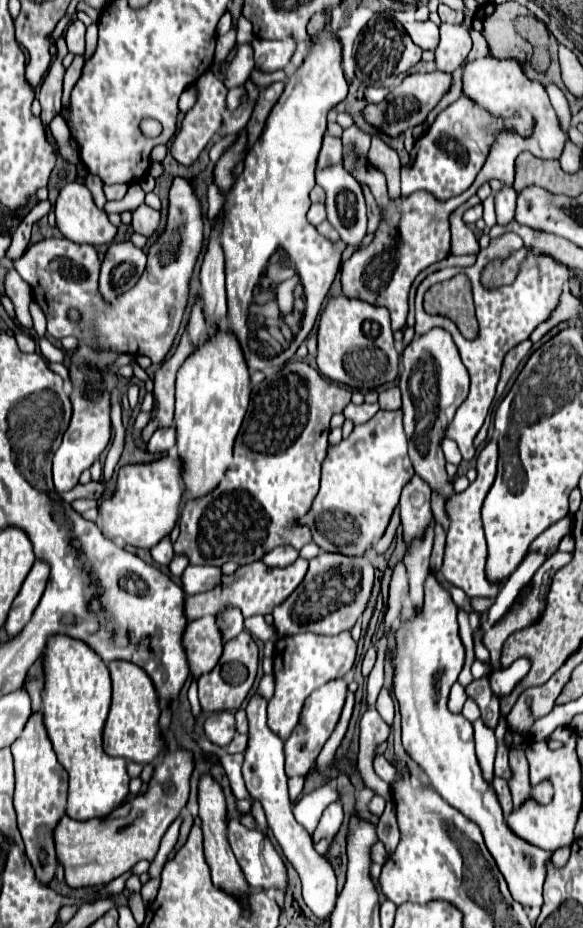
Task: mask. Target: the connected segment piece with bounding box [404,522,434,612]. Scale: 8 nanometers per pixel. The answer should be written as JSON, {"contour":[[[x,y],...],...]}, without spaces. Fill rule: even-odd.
{"contour":[[[434,522],[426,530],[424,540],[416,546],[412,546],[410,554],[404,556],[404,562],[408,566],[408,578],[410,578],[410,602],[420,612],[424,604],[424,582],[430,576],[430,550],[432,550],[432,538],[434,538]]]}

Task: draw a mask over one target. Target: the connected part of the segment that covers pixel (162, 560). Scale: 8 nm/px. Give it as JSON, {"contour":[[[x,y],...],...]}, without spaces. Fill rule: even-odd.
{"contour":[[[166,536],[160,544],[156,544],[152,550],[152,558],[154,562],[158,562],[160,566],[168,566],[172,562],[172,556],[174,556],[174,550],[172,550],[172,544],[170,544],[170,538]]]}

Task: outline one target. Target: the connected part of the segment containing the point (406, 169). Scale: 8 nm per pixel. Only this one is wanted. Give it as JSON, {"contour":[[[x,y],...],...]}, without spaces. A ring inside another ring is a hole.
{"contour":[[[462,96],[442,110],[426,134],[416,140],[414,150],[410,152],[410,162],[402,166],[402,196],[426,190],[436,200],[448,200],[462,194],[474,182],[494,146],[496,134],[502,130],[512,130],[522,138],[530,138],[534,130],[534,118],[520,108],[512,110],[512,114],[506,118],[496,118],[488,110],[476,106],[476,102],[470,98]]]}

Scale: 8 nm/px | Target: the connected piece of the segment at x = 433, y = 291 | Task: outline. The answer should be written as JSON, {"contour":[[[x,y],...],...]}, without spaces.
{"contour":[[[458,274],[442,284],[434,284],[424,296],[424,308],[430,314],[446,314],[452,318],[462,336],[474,340],[478,334],[478,322],[472,302],[472,286],[464,274]]]}

